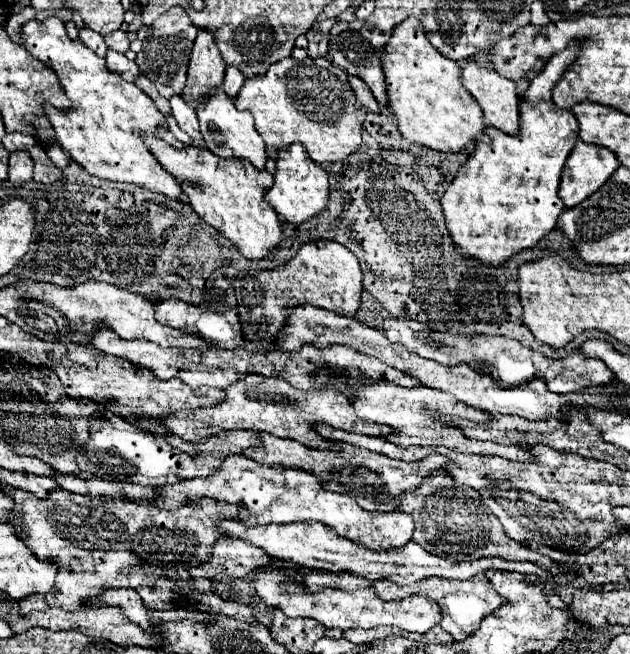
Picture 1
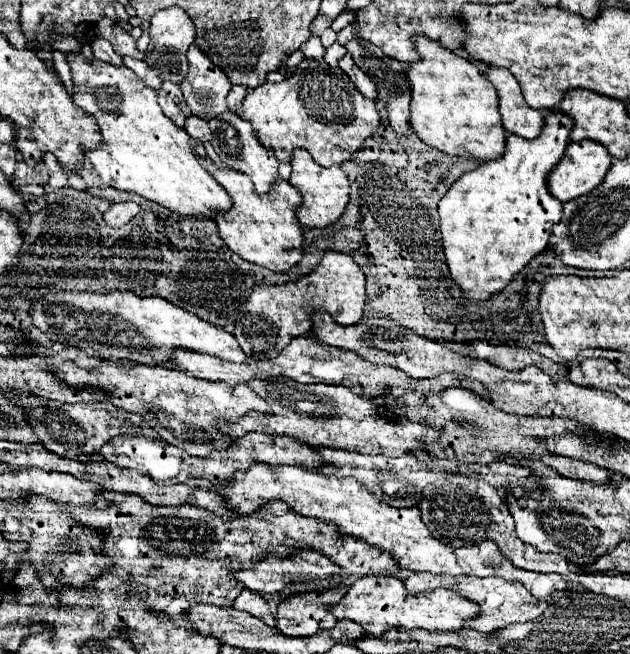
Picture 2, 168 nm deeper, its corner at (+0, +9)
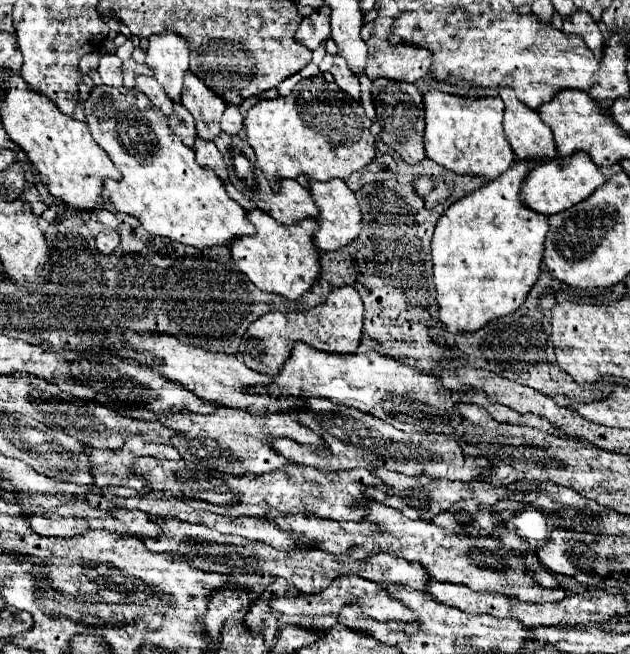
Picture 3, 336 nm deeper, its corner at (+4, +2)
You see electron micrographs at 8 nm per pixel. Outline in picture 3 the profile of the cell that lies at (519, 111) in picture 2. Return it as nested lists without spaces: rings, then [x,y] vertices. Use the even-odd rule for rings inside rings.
[[[501,88],[499,96],[505,102],[505,138],[519,156],[517,160],[533,158],[533,162],[547,162],[549,158],[557,158],[553,132],[541,122],[539,114],[519,102],[511,88]]]

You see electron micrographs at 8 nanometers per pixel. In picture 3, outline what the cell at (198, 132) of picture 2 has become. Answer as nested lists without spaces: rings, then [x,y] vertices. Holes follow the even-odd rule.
[[[197,138],[195,142],[195,154],[197,154],[197,162],[205,168],[211,168],[221,180],[227,180],[229,174],[225,170],[225,162],[221,158],[221,152],[217,150],[215,142],[205,142],[201,138]]]

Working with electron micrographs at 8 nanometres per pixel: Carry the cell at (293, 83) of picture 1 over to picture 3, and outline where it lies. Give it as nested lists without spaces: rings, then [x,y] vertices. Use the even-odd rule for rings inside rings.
[[[323,78],[299,82],[293,94],[285,98],[259,100],[249,110],[243,128],[249,146],[255,150],[257,164],[273,184],[285,178],[295,180],[301,174],[347,180],[377,156],[371,120],[365,116],[361,102],[349,98],[335,82],[325,82]]]

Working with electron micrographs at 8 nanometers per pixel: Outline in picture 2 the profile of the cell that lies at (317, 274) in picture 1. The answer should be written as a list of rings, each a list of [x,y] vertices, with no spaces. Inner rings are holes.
[[[329,249],[329,251],[325,251],[323,261],[311,273],[299,277],[297,281],[289,281],[289,283],[257,283],[257,287],[253,287],[245,307],[235,317],[233,335],[239,341],[241,349],[249,357],[277,357],[279,351],[283,351],[283,347],[291,339],[295,339],[299,335],[309,335],[309,331],[311,331],[311,321],[307,321],[309,313],[327,311],[327,313],[333,315],[333,319],[339,325],[355,325],[363,317],[363,305],[365,305],[365,275],[363,275],[361,267],[355,263],[355,259],[351,255]]]

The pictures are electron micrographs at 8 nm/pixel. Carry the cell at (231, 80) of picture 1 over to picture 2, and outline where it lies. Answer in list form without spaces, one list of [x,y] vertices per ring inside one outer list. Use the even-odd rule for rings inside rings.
[[[233,85],[231,91],[229,91],[229,95],[227,95],[227,109],[229,109],[229,111],[237,111],[239,105],[243,103],[243,97],[245,97],[245,95],[247,95],[247,87],[237,87],[237,85]]]

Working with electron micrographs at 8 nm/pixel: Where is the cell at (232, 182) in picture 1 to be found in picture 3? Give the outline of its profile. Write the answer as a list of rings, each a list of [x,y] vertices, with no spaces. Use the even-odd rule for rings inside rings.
[[[251,210],[249,220],[257,228],[257,234],[239,238],[231,244],[235,264],[243,274],[249,276],[249,280],[259,290],[279,294],[291,302],[297,302],[303,296],[303,292],[311,290],[317,284],[321,276],[319,250],[313,242],[313,232],[317,232],[317,220],[305,218],[295,226],[283,226],[277,224],[277,220],[273,220],[263,210]]]

